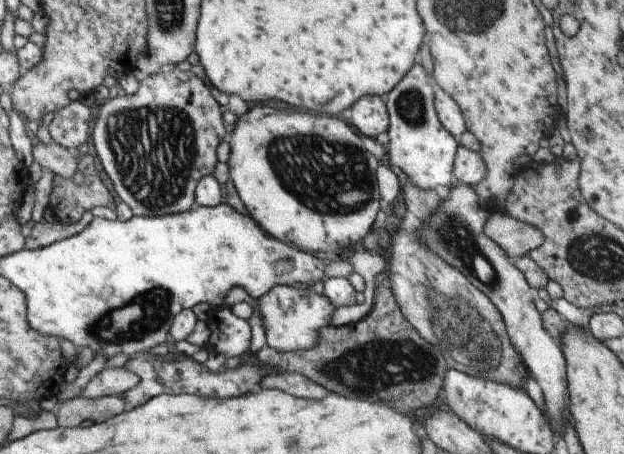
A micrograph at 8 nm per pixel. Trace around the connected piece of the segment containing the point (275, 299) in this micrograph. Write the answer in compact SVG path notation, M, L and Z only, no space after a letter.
M275 285L259 298L250 297L240 286L232 287L223 302L227 307L239 302L256 307L264 328L265 345L277 352L305 350L317 344L317 331L329 325L328 320L335 308L323 294L317 295L311 287L293 288L285 285Z

